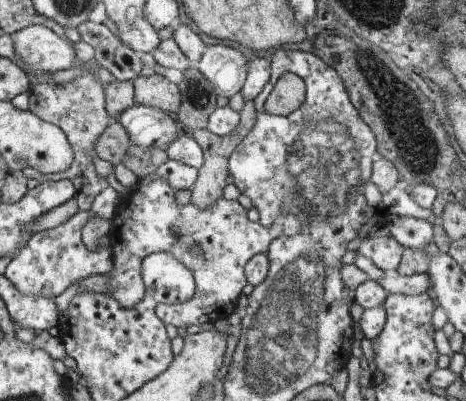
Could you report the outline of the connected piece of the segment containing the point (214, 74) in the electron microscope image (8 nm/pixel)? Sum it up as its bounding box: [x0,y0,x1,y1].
[194,44,249,99]

